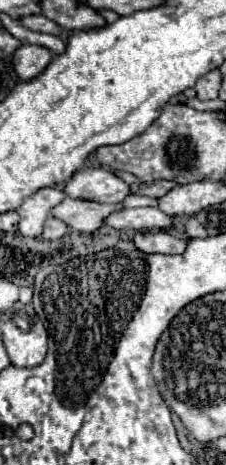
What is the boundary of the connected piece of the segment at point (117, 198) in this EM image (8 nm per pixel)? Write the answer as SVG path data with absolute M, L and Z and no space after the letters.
M81 169L65 187L65 195L97 203L121 203L129 195L129 185L107 169Z

